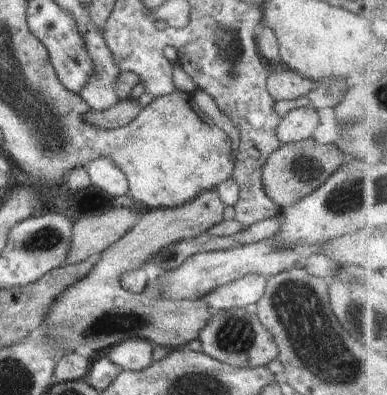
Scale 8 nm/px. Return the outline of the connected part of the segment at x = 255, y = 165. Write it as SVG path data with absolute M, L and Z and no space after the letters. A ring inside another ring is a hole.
M252 151L251 155L237 155L234 160L232 179L240 188L239 200L234 204L234 218L248 227L263 219L273 218L281 214L283 210L265 194L262 185L262 168L266 159L258 156L255 151Z

